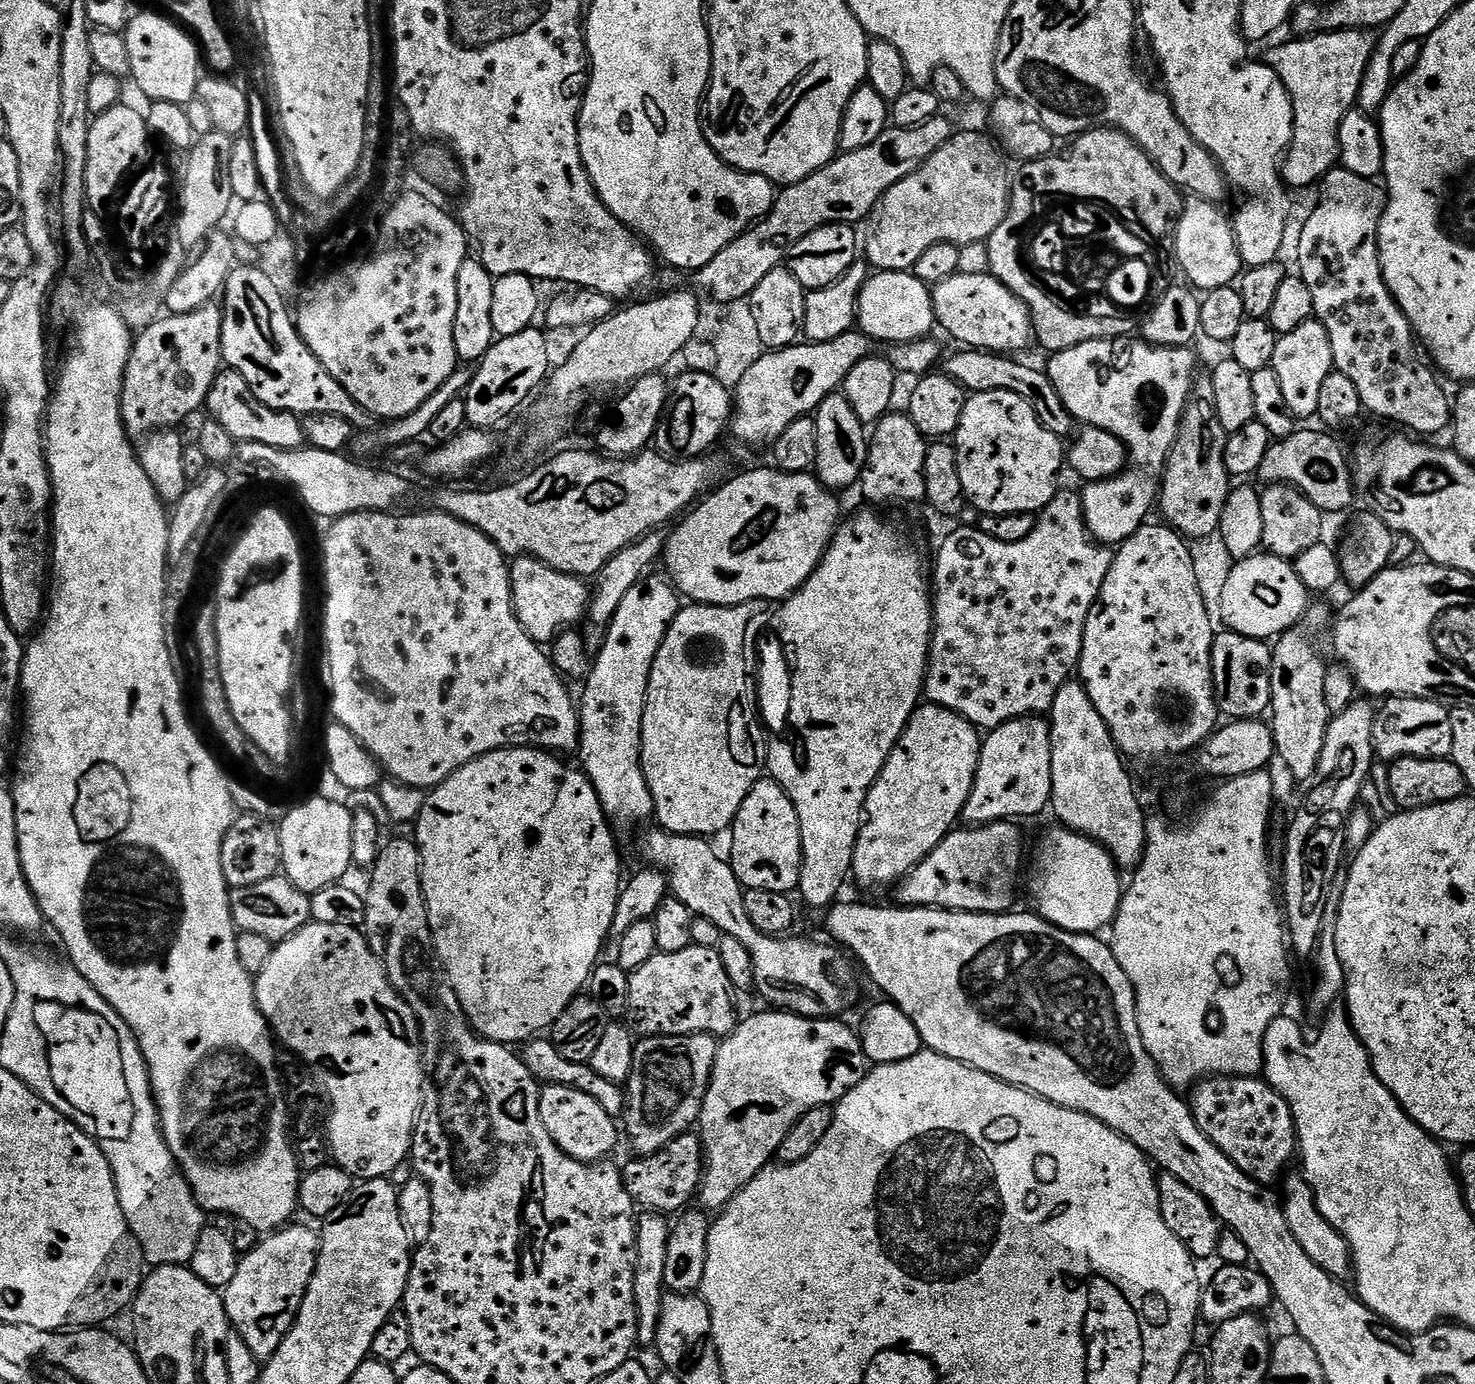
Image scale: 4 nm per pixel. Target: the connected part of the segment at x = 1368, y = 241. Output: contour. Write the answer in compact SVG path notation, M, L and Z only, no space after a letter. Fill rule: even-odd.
M1343 166L1331 168L1324 175L1320 190L1320 201L1317 202L1316 209L1300 228L1296 260L1300 263L1298 275L1302 282L1306 282L1306 287L1314 298L1313 317L1322 326L1326 326L1326 334L1330 334L1335 371L1346 374L1346 378L1354 382L1360 407L1365 413L1373 412L1384 420L1393 420L1409 433L1421 432L1424 435L1421 437L1436 438L1432 436L1451 425L1452 406L1450 396L1444 393L1444 388L1440 385L1441 377L1433 361L1416 339L1406 314L1400 309L1384 281L1378 230L1382 214L1388 205L1388 193L1376 180L1358 178L1358 174L1350 174L1350 170Z

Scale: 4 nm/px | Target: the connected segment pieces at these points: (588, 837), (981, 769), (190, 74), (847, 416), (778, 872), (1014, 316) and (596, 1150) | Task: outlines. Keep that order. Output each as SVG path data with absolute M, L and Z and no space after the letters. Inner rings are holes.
M499 748L471 760L450 778L443 780L426 795L425 804L414 821L414 841L421 856L421 886L428 907L429 928L441 966L448 975L450 986L458 994L462 1010L468 1015L472 1029L496 1044L520 1046L547 1033L570 1002L585 991L592 971L601 959L600 951L610 940L614 910L618 906L622 875L620 852L612 837L613 825L604 815L594 786L579 767L563 764L559 755L538 748Z
M1018 716L1015 720L991 729L983 737L980 746L980 761L970 790L970 798L962 813L965 825L994 824L997 820L1019 821L1019 816L1036 816L1049 807L1052 799L1052 747L1050 724L1040 716Z
M144 12L129 19L123 33L126 51L130 54L130 80L140 87L141 94L148 96L149 101L186 105L197 99L196 88L202 79L202 52L197 41L172 20L156 12Z
M837 390L816 407L814 419L818 426L818 458L814 475L825 488L848 488L857 483L866 466L869 433L866 426L854 414L854 406L845 398L843 391Z
M761 778L746 794L746 802L738 810L730 829L734 874L745 889L774 890L795 893L800 887L800 869L804 867L804 851L800 837L798 814L794 802L778 781Z
M956 272L946 282L938 282L932 288L932 305L937 325L960 343L957 345L997 354L1020 354L1023 348L1034 344L1030 310L988 272Z
M545 1084L540 1089L540 1113L542 1126L550 1134L550 1138L558 1147L575 1160L600 1162L616 1148L617 1121L590 1094L582 1094L582 1090L574 1090L561 1084Z

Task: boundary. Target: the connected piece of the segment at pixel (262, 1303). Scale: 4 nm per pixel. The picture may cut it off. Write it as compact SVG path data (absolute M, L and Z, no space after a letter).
M297 1222L289 1223L287 1226L263 1237L264 1240L257 1248L252 1248L249 1252L245 1251L240 1257L240 1265L238 1266L238 1274L234 1274L234 1279L231 1280L230 1286L226 1286L222 1290L222 1299L224 1302L224 1309L228 1315L229 1325L242 1338L242 1342L246 1342L246 1346L250 1346L250 1354L254 1354L257 1360L267 1362L271 1356L278 1350L278 1346L282 1346L282 1342L286 1338L286 1334L291 1330L293 1322L296 1320L298 1310L302 1306L302 1298L306 1294L306 1290L310 1286L310 1278L316 1269L316 1257L320 1254L320 1237L317 1229L314 1227L307 1228L304 1224L296 1224Z

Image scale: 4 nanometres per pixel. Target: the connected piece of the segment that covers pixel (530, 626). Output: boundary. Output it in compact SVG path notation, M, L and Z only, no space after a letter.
M517 556L511 561L508 573L510 574L510 582L512 583L512 605L516 611L518 622L522 626L522 630L526 630L526 634L530 634L530 638L541 646L551 645L558 635L564 629L571 629L573 626L579 625L579 620L585 619L590 603L590 588L588 588L583 579L579 576L570 576L566 572L554 570L548 564L534 556Z

